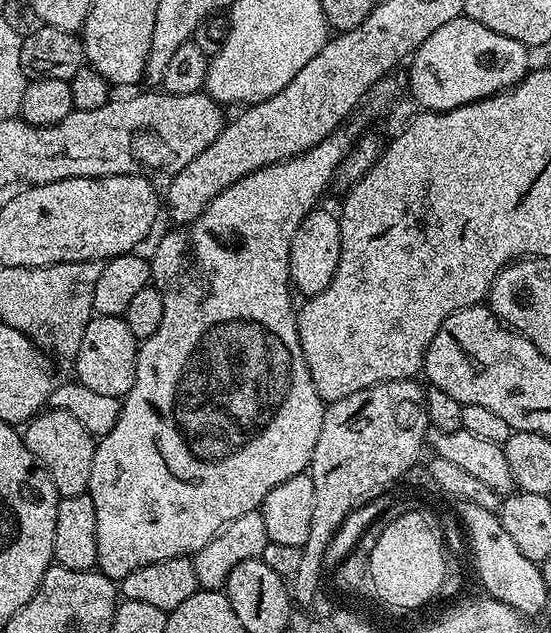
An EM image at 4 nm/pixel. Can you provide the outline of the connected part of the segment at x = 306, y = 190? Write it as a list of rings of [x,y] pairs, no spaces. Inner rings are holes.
[[[340,128],[329,135],[321,144],[301,152],[297,156],[287,158],[277,164],[269,164],[241,180],[237,180],[225,192],[221,192],[197,216],[197,220],[171,228],[167,235],[155,246],[155,255],[150,255],[151,282],[161,292],[161,300],[165,300],[165,316],[161,316],[161,325],[153,336],[142,339],[137,352],[137,376],[133,380],[133,388],[121,399],[123,407],[119,413],[117,424],[104,438],[95,443],[93,468],[89,472],[89,493],[93,500],[93,508],[97,508],[97,560],[95,565],[100,574],[112,580],[122,580],[129,572],[137,572],[137,568],[145,568],[149,564],[157,564],[170,558],[193,556],[213,536],[217,536],[237,516],[245,516],[245,512],[253,512],[262,507],[265,496],[277,488],[277,484],[285,484],[293,476],[304,473],[310,467],[313,448],[317,448],[317,436],[321,436],[323,398],[313,388],[313,376],[307,367],[307,361],[301,350],[301,340],[297,332],[297,310],[291,307],[293,283],[291,280],[291,245],[293,236],[305,220],[305,216],[320,205],[319,197],[327,190],[331,181],[336,181],[339,166],[351,150],[353,137],[347,128]]]

